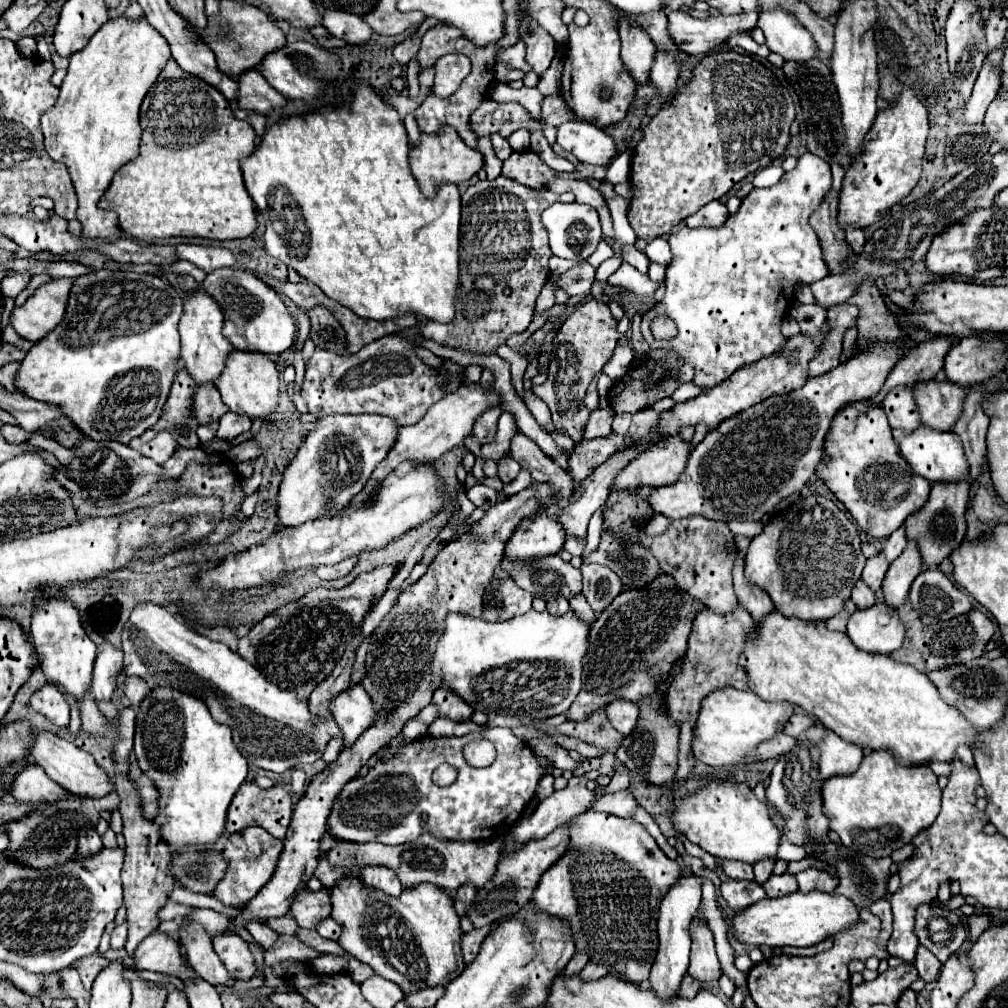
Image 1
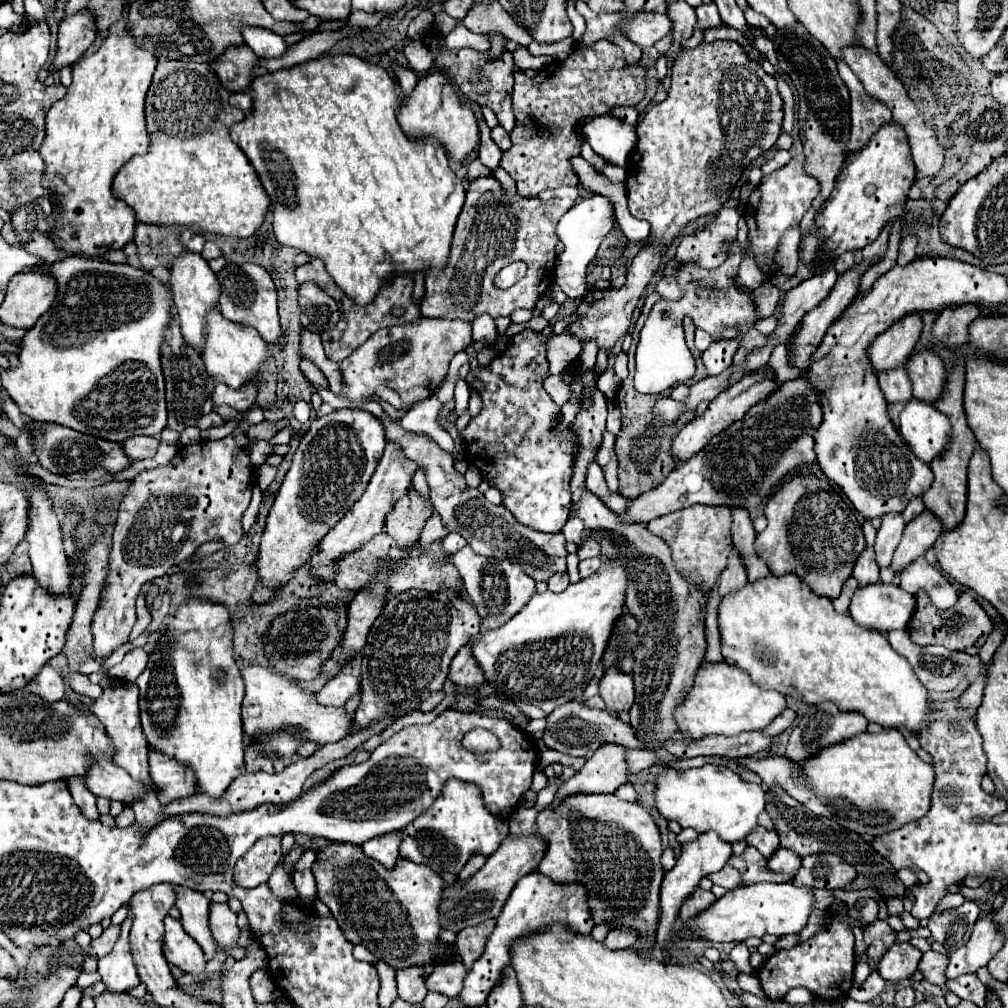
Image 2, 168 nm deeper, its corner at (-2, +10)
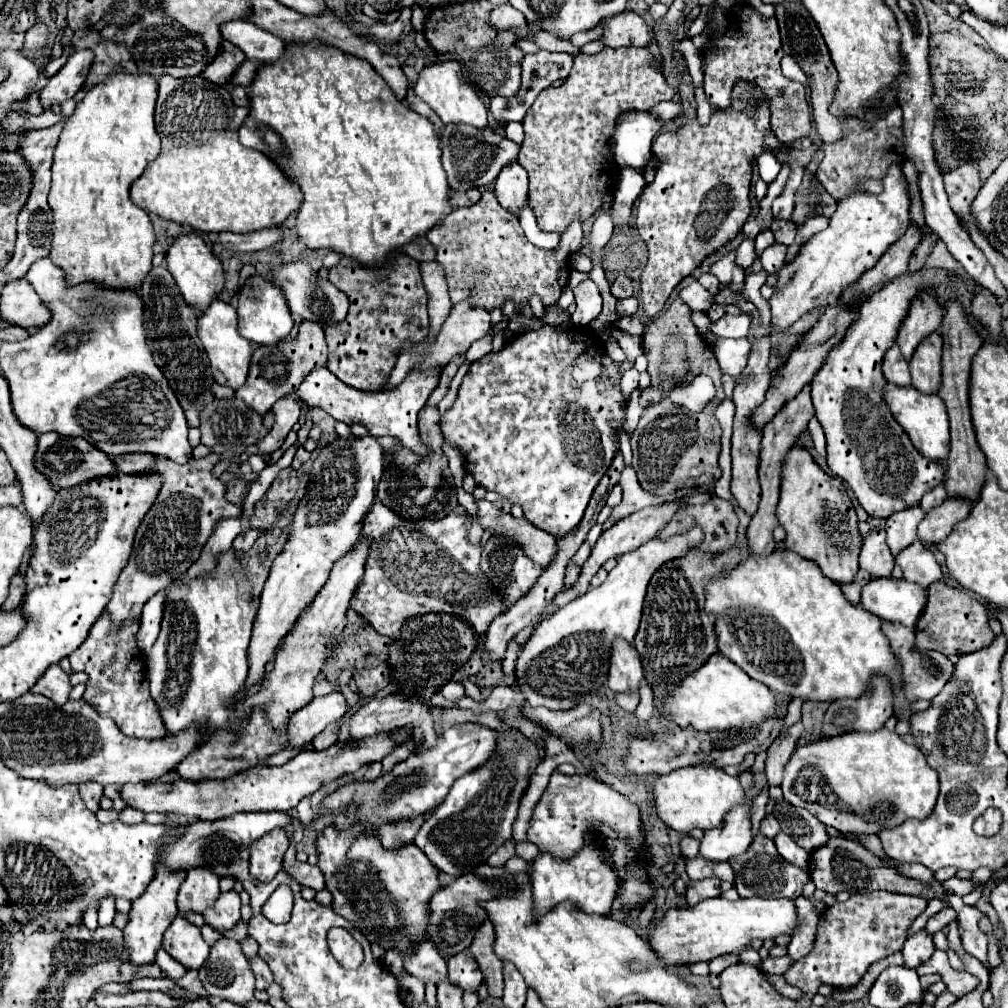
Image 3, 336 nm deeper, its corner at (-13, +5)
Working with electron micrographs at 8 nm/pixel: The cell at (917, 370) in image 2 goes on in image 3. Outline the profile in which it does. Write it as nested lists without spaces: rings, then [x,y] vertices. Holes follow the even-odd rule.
[[[937,332],[929,334],[909,360],[913,388],[921,394],[937,394],[941,384],[941,348],[943,340]]]

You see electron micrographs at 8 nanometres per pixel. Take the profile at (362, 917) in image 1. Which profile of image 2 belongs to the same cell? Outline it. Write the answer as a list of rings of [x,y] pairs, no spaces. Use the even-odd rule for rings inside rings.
[[[330,843],[318,849],[318,859],[312,865],[312,873],[318,885],[318,899],[330,909],[346,939],[354,945],[364,945],[370,953],[374,953],[380,961],[386,961],[396,971],[410,965],[426,965],[432,959],[452,957],[452,953],[438,941],[438,901],[444,889],[444,881],[430,867],[412,863],[406,857],[398,857],[396,867],[386,869],[378,861],[366,857],[358,845]]]

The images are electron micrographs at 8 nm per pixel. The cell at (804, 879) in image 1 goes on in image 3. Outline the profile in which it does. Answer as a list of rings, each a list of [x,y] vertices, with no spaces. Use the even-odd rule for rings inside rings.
[[[831,838],[825,846],[821,846],[815,852],[811,852],[809,866],[811,866],[811,870],[809,870],[811,880],[813,880],[813,874],[815,874],[815,888],[817,890],[825,890],[829,894],[839,894],[843,890],[847,890],[851,894],[855,894],[855,892],[887,890],[887,892],[901,892],[901,894],[911,894],[911,896],[923,896],[927,900],[943,898],[947,894],[939,882],[935,882],[933,886],[925,886],[925,884],[921,884],[917,880],[911,880],[911,878],[905,878],[905,876],[897,874],[891,864],[881,862],[865,846],[861,846],[857,842],[851,842],[847,838]]]

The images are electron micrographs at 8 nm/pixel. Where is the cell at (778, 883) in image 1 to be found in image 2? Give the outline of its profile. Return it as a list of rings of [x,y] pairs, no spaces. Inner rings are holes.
[[[784,847],[776,849],[774,855],[768,859],[768,867],[772,871],[776,871],[776,873],[790,873],[790,875],[794,875],[798,871],[798,865],[800,865],[800,857],[794,851],[784,849]]]

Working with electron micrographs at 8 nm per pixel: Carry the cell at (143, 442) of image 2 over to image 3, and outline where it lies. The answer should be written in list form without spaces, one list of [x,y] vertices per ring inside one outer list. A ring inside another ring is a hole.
[[[123,454],[123,456],[115,456],[113,460],[115,460],[119,472],[141,474],[151,468],[155,458],[153,458],[153,454]]]

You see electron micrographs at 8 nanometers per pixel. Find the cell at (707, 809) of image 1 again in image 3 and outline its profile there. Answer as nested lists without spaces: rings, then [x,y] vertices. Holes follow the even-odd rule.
[[[693,766],[693,768],[673,770],[655,780],[653,794],[655,794],[655,806],[659,818],[669,828],[683,834],[691,832],[693,828],[699,828],[703,832],[711,828],[719,828],[725,822],[725,814],[729,814],[729,810],[733,810],[735,806],[747,806],[749,802],[739,778],[727,774],[721,768],[703,770]]]

